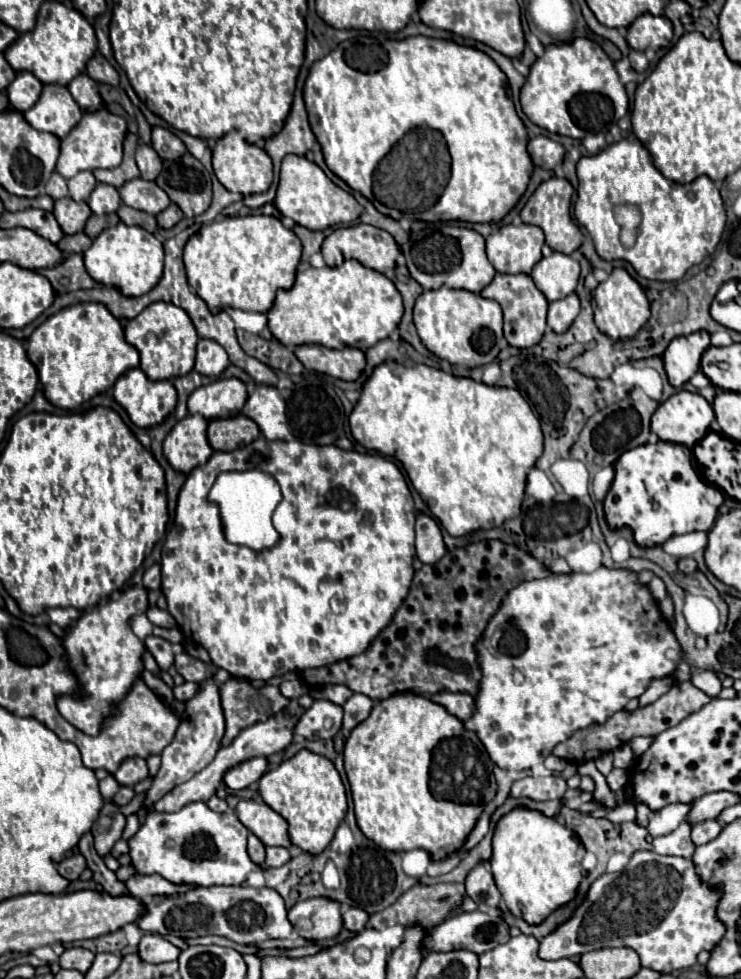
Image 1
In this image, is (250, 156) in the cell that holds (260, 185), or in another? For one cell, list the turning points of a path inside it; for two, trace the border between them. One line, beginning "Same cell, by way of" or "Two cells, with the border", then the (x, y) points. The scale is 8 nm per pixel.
Same cell, by way of (256, 171)

